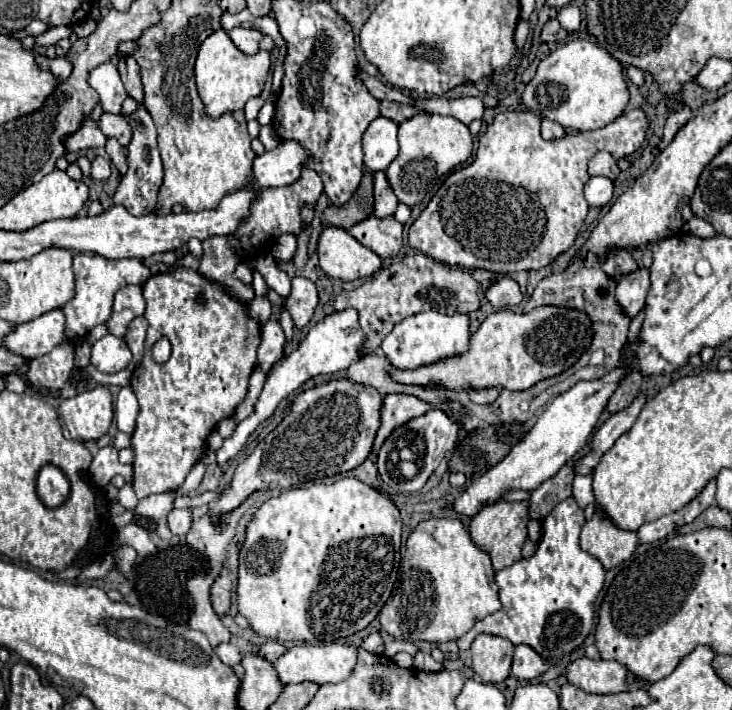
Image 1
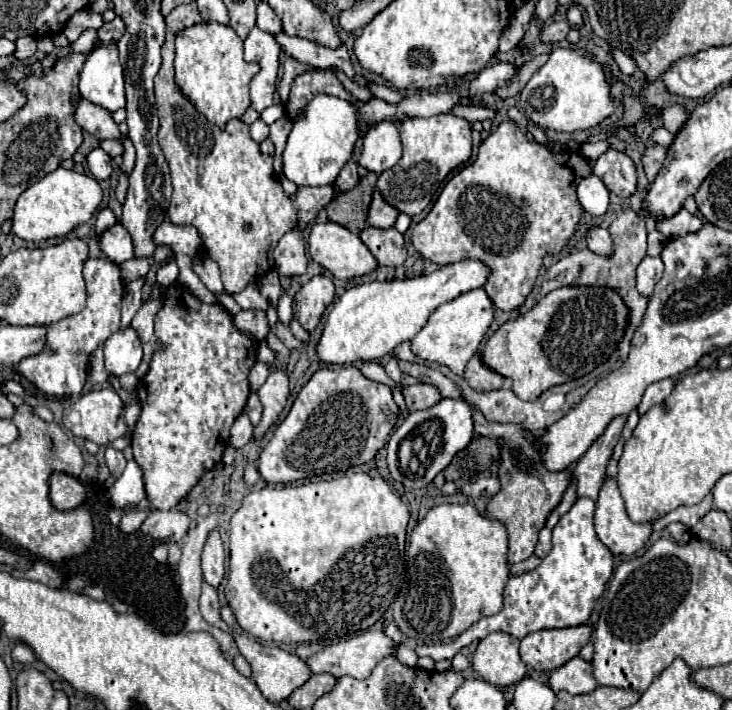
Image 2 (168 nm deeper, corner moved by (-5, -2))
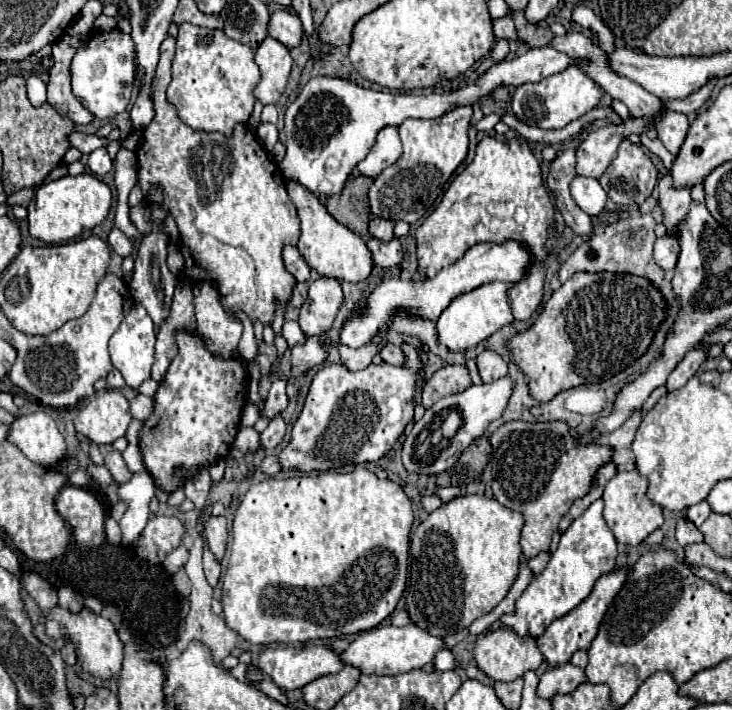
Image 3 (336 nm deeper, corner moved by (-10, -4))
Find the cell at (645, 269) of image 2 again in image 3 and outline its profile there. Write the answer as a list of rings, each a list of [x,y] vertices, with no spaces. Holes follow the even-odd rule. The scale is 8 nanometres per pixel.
[[[668,233],[660,239],[656,239],[656,243],[654,243],[654,259],[668,273],[674,271],[674,267],[676,267],[678,251],[680,251],[680,243],[678,243],[676,233]]]

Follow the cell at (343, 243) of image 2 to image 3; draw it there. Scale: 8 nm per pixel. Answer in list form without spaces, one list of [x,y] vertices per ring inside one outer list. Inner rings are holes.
[[[290,181],[286,187],[288,187],[288,197],[300,217],[302,235],[298,241],[298,251],[308,263],[308,267],[314,269],[322,277],[334,277],[338,281],[350,281],[350,283],[364,281],[374,267],[372,255],[366,243],[356,233],[352,233],[348,227],[338,223],[312,191],[306,191],[306,187],[298,185],[296,181]]]

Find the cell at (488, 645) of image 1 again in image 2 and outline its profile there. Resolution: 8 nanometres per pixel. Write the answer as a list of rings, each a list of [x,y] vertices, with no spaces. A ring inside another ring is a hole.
[[[509,633],[487,635],[477,645],[473,669],[495,687],[519,683],[527,673],[527,665],[519,657],[519,639]]]

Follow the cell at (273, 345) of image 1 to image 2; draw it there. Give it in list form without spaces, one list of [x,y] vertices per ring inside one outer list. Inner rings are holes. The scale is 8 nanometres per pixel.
[[[255,363],[255,367],[249,373],[251,389],[259,389],[265,383],[265,379],[269,377],[269,371],[271,371],[271,367],[267,363]]]

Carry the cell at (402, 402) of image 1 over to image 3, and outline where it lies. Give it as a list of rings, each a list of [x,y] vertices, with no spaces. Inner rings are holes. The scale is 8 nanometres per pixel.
[[[444,365],[442,369],[438,369],[430,381],[426,381],[424,389],[422,389],[422,405],[424,409],[432,407],[438,399],[466,391],[466,387],[470,387],[470,375],[468,375],[468,367],[466,365]]]

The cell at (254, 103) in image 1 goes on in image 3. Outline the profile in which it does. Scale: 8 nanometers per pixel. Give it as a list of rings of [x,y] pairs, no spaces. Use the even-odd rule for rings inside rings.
[[[266,37],[262,45],[256,49],[256,63],[262,71],[262,79],[254,89],[256,99],[264,105],[278,103],[292,67],[290,51],[280,41]]]

